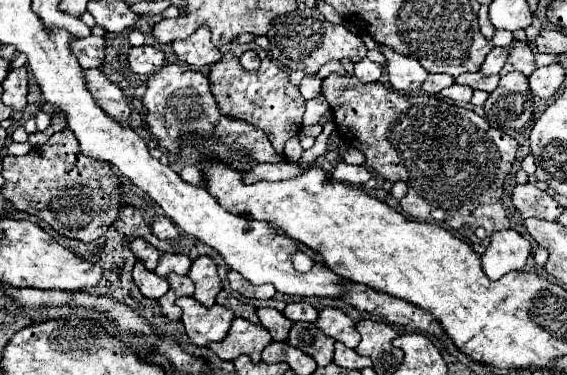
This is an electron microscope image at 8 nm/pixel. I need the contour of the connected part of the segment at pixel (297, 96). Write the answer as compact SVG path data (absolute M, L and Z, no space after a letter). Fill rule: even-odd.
M255 42L243 44L243 46L233 46L233 44L225 44L219 48L223 52L223 58L211 66L209 72L209 82L211 82L211 92L217 100L219 110L225 116L237 118L237 120L245 120L251 126L263 130L269 138L269 142L273 144L273 148L283 154L283 146L285 142L295 136L303 124L303 110L305 110L305 98L299 92L299 86L293 86L289 82L289 74L285 70L281 70L275 62L269 60L267 52L263 48L259 48ZM245 50L255 50L261 58L261 68L247 72L241 64L239 58Z

